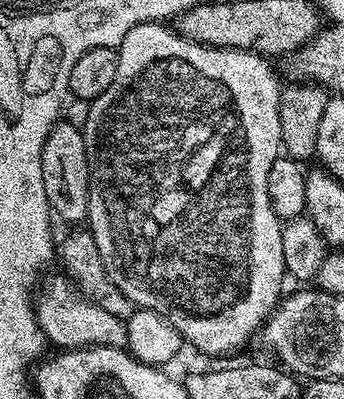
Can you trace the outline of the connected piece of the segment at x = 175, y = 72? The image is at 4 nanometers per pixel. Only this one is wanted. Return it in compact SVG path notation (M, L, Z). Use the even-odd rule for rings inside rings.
M156 21L136 23L133 29L129 29L117 48L119 60L113 85L109 85L101 97L90 100L89 117L81 129L91 170L86 222L91 236L97 241L97 253L101 253L101 261L105 261L109 279L113 285L117 285L117 289L121 289L121 293L125 293L125 297L129 297L129 301L135 303L136 308L152 311L168 319L180 336L186 342L188 339L197 350L207 355L227 355L230 351L241 350L254 335L256 338L257 332L279 306L284 294L283 279L287 266L281 253L283 228L281 220L269 205L267 192L269 165L280 158L283 141L279 116L281 82L271 68L270 58L258 55L255 51L207 47L179 34L174 26L166 26L169 26L166 22Z

